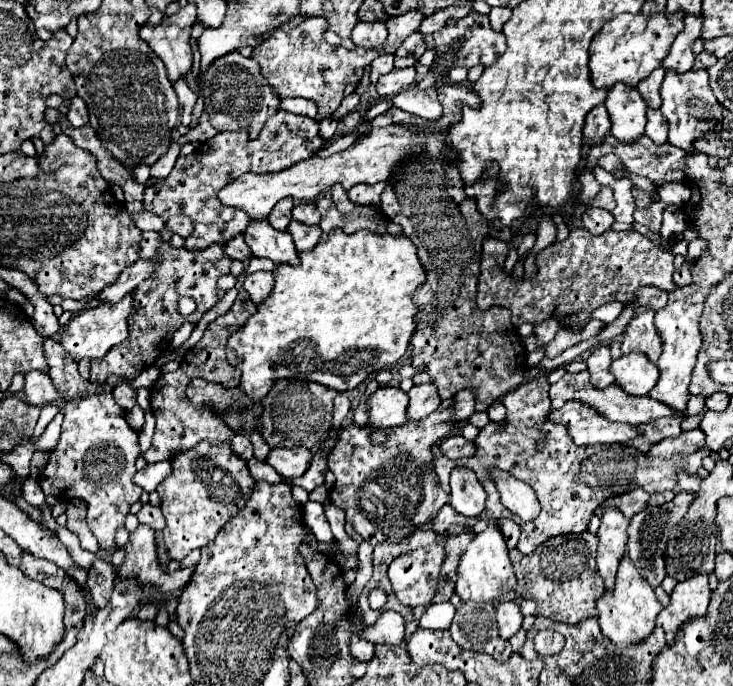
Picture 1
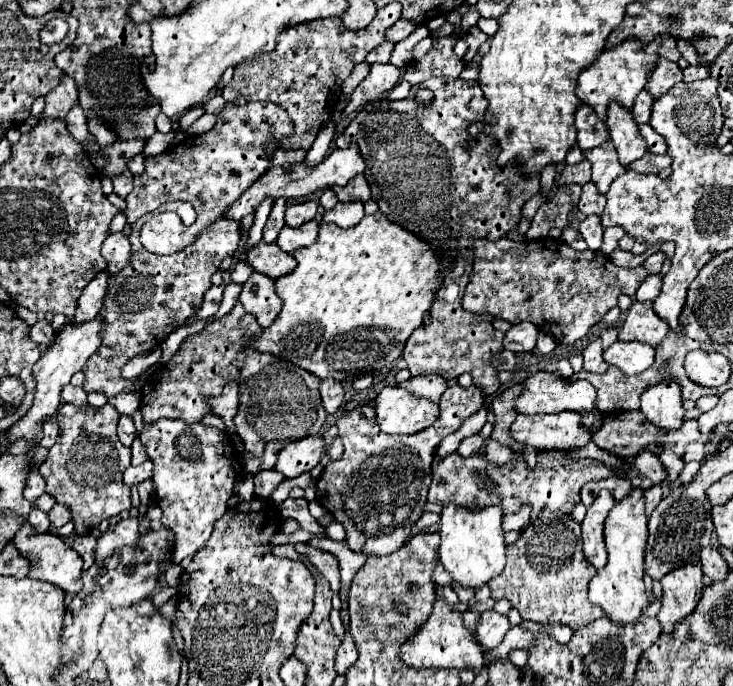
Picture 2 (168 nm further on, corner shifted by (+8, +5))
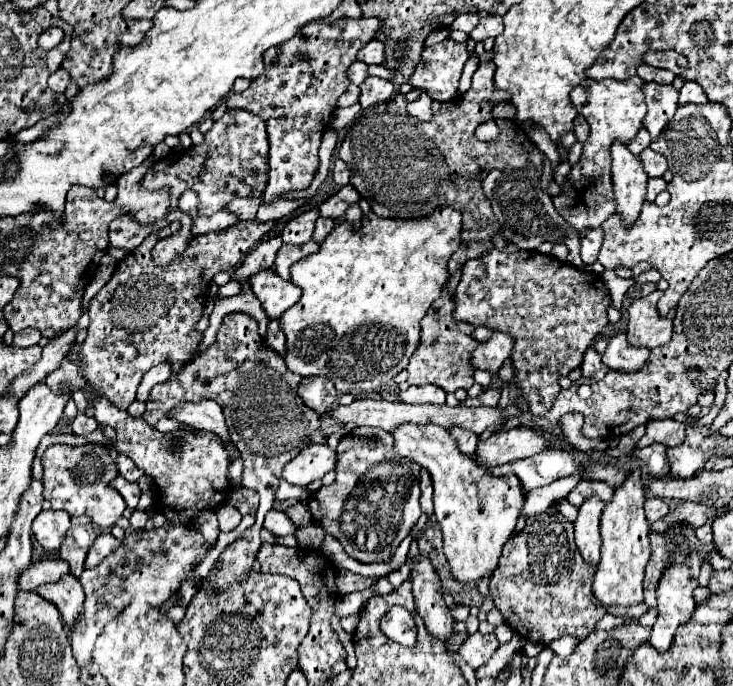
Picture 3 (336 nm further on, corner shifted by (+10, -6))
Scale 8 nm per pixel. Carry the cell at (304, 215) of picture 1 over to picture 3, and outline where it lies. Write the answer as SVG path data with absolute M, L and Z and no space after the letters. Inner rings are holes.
M311 209L311 211L305 211L305 213L289 219L281 233L283 243L293 243L293 245L307 243L313 237L317 217L319 217L319 209Z

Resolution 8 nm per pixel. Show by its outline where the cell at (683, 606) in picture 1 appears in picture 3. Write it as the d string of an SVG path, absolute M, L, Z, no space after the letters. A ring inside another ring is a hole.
M693 553L691 559L683 565L671 565L665 575L661 577L659 581L659 587L657 587L657 611L659 611L659 617L657 617L657 623L653 625L651 629L651 637L649 637L649 643L657 649L657 651L667 651L673 643L673 635L677 631L679 625L685 625L693 611L695 611L695 599L693 599L693 591L695 587L699 585L697 577L699 577L699 569L701 569L701 555L699 553Z

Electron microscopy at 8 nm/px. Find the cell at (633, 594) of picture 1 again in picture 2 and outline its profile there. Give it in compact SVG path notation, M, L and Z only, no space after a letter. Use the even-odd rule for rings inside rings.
M633 488L621 502L613 506L605 520L605 544L609 562L607 568L601 568L595 578L589 582L589 600L599 604L603 612L617 624L637 622L641 610L649 606L645 586L643 586L643 560L647 544L647 514L643 502L643 490Z

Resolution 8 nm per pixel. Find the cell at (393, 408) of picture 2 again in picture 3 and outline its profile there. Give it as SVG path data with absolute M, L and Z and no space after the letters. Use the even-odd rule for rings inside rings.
M403 423L391 435L397 455L419 461L433 479L435 519L443 531L443 551L451 575L459 583L479 583L483 577L491 577L525 501L519 479L515 475L495 477L485 469L477 469L473 459L459 453L449 431L435 423Z

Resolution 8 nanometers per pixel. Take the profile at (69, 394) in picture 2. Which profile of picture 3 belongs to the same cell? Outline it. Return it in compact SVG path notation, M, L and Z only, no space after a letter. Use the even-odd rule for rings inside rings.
M85 411L77 413L77 417L75 417L75 419L73 419L73 423L71 423L71 429L73 429L77 435L89 435L95 427L97 427L95 419L87 417L87 415L85 415Z

